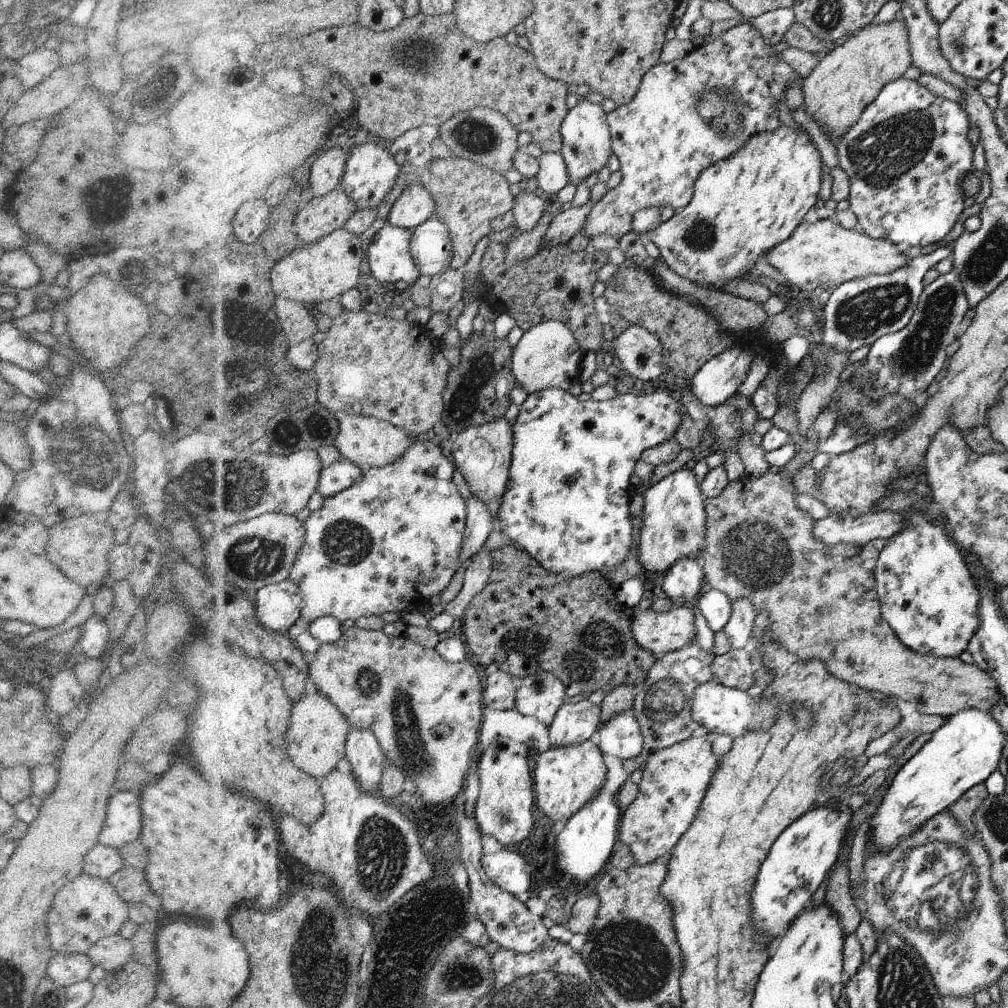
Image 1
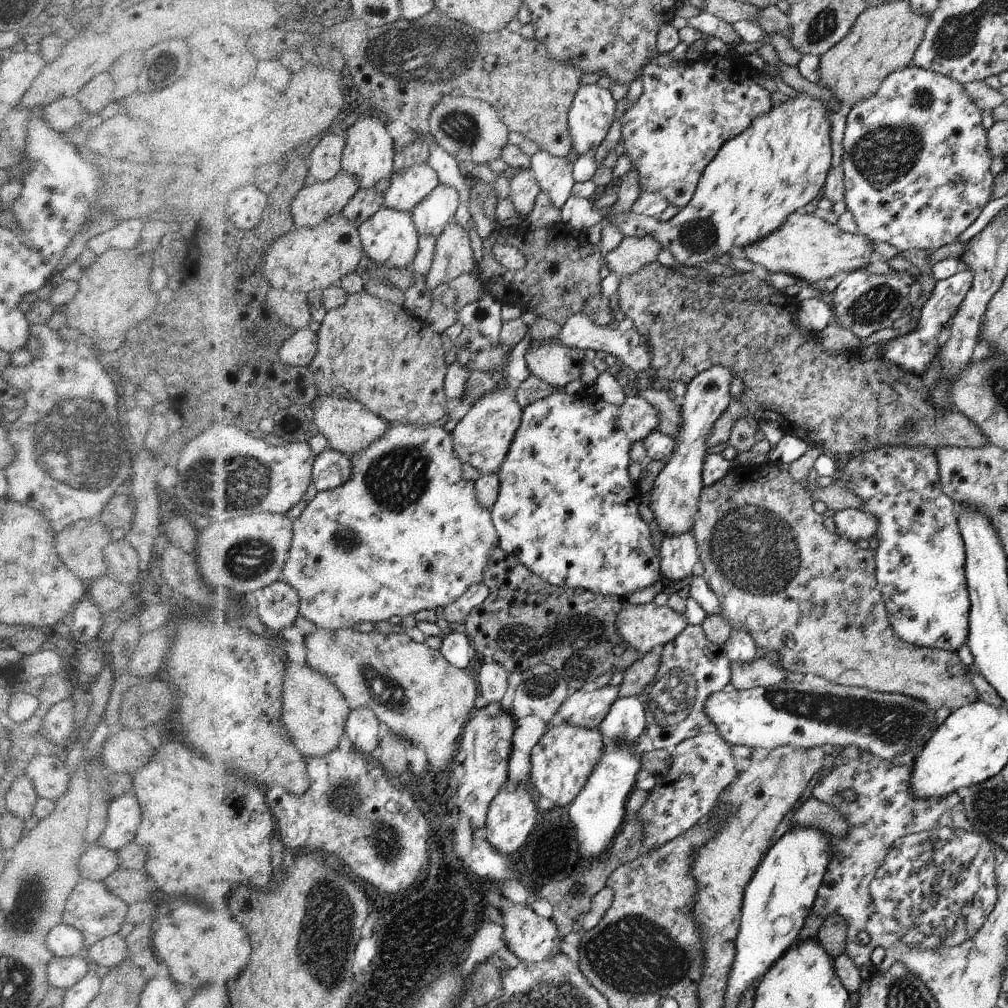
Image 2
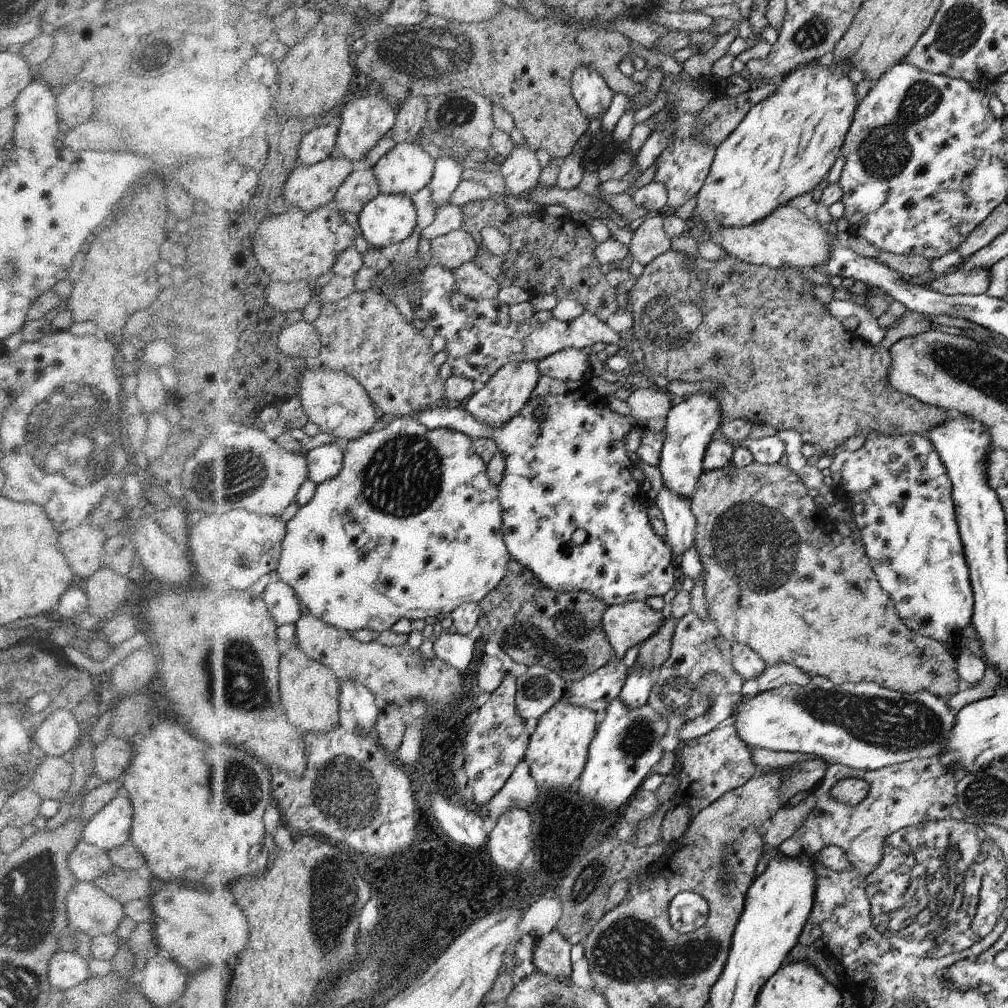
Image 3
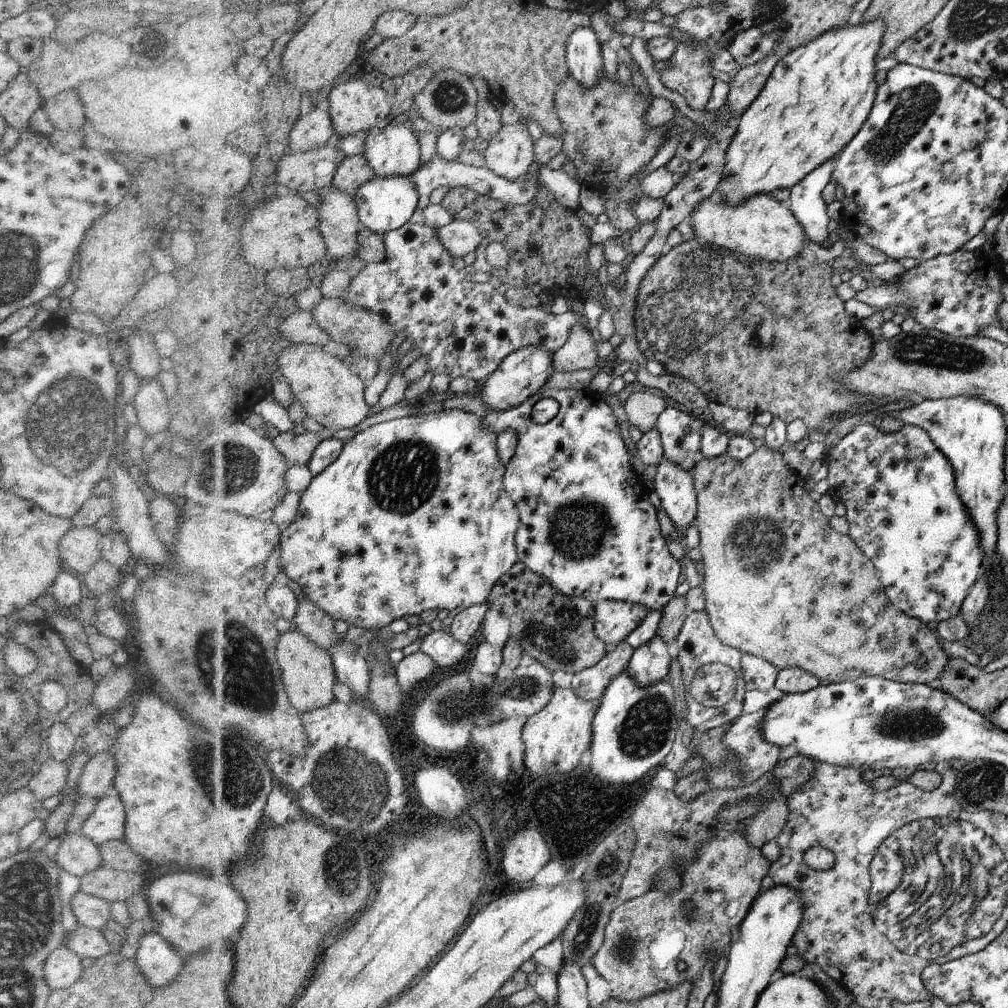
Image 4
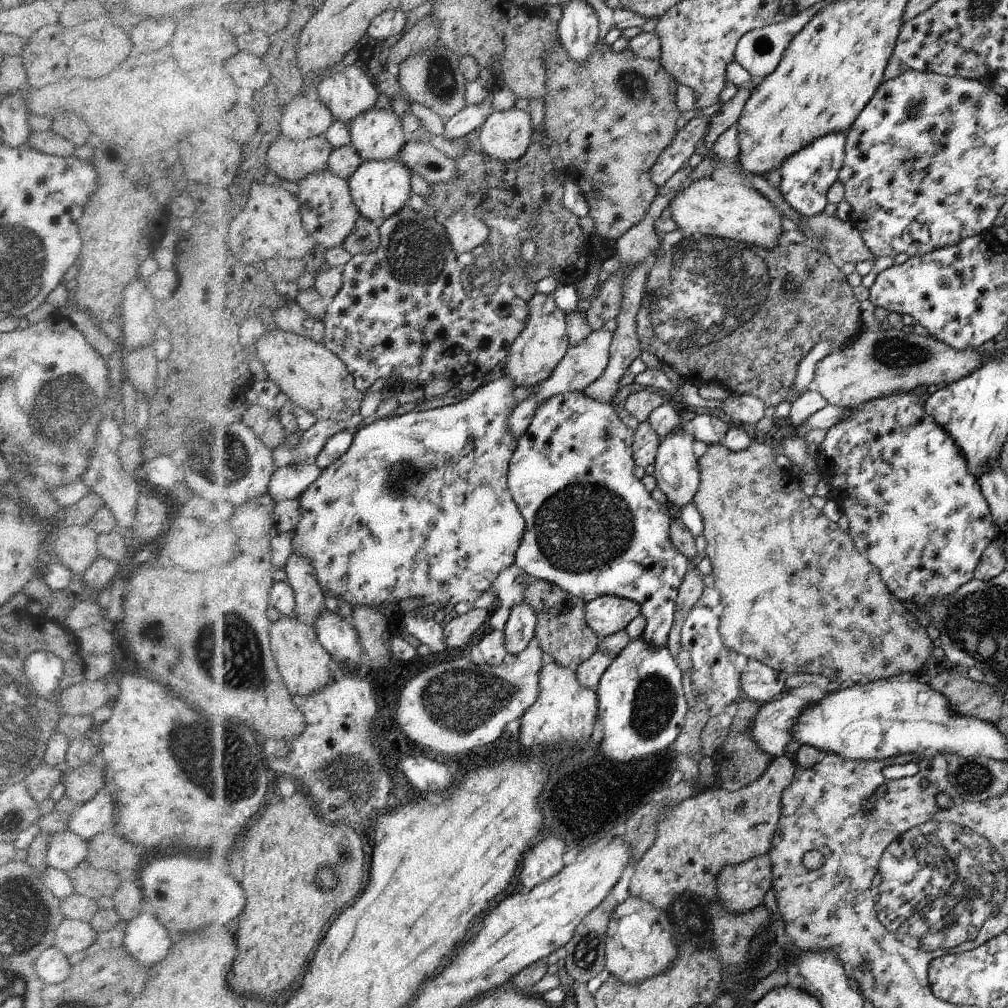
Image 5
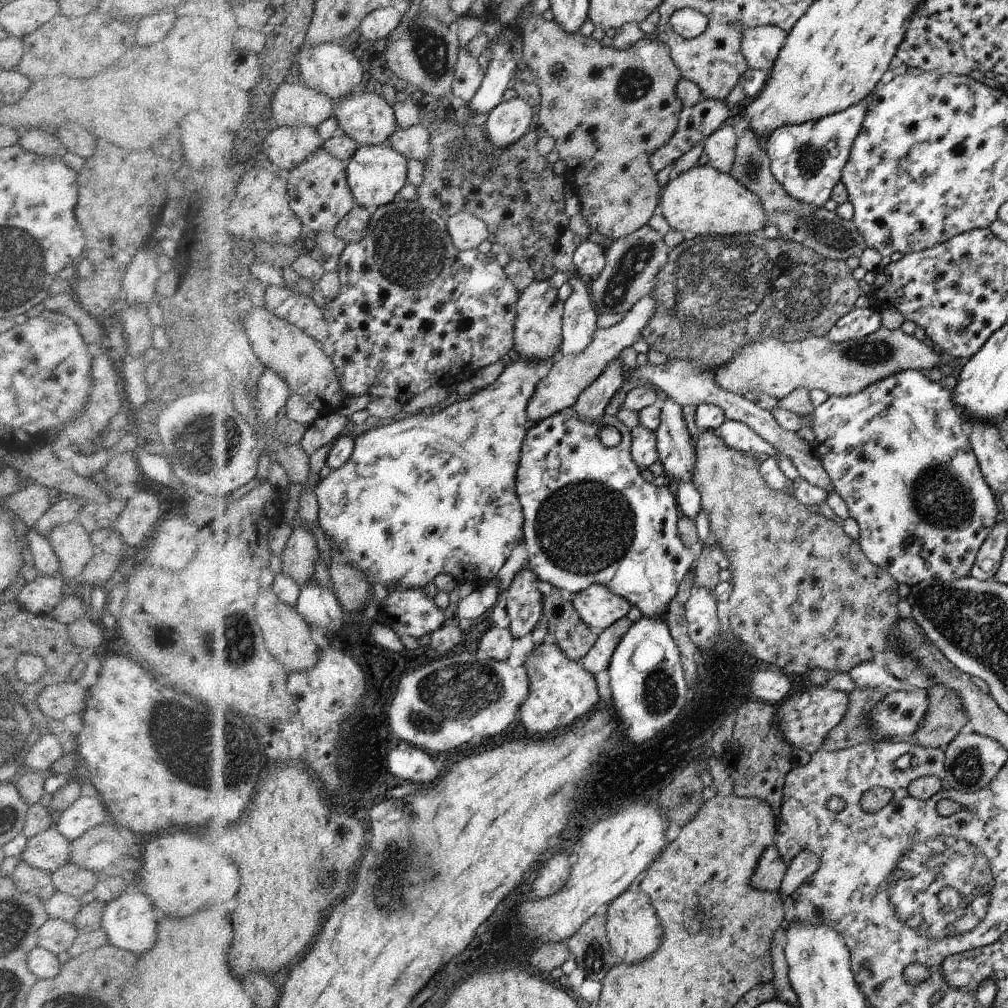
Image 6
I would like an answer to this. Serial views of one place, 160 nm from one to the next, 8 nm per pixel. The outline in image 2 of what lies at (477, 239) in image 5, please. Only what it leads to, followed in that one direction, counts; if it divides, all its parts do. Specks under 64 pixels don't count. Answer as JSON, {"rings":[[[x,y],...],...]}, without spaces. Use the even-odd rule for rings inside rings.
{"rings":[[[457,222],[450,224],[448,232],[438,237],[434,251],[436,256],[432,272],[427,276],[431,291],[439,291],[461,274],[470,273],[473,269],[474,258],[468,232]]]}

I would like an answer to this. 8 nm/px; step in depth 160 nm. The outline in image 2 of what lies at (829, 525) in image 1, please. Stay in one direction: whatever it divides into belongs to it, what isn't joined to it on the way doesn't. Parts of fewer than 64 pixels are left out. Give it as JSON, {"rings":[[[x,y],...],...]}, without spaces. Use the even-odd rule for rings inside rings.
{"rings":[[[847,508],[836,511],[834,517],[836,533],[859,544],[862,539],[872,538],[878,532],[878,519],[862,509]]]}

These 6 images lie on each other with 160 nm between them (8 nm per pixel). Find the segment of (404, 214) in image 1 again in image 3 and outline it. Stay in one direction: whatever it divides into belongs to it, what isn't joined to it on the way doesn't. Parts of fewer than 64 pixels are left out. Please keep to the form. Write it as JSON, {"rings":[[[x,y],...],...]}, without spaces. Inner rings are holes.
{"rings":[[[404,142],[382,157],[374,169],[383,193],[413,196],[435,179],[437,162],[419,142]]]}

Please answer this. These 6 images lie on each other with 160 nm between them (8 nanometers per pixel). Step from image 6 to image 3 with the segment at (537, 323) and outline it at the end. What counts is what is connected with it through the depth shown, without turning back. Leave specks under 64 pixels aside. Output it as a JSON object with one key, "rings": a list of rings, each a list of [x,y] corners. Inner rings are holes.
{"rings":[[[532,361],[510,363],[506,365],[506,370],[502,370],[502,374],[498,374],[498,378],[494,378],[494,382],[488,381],[484,388],[467,399],[462,407],[475,419],[489,424],[490,427],[505,425],[510,419],[517,417],[528,404],[539,376],[540,370]]]}

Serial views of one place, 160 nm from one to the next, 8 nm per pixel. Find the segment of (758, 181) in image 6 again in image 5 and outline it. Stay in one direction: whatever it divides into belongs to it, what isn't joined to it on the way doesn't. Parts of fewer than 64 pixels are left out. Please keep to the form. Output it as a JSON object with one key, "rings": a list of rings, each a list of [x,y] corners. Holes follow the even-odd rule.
{"rings":[[[822,212],[807,219],[803,216],[802,224],[800,230],[807,236],[808,243],[831,257],[852,264],[874,258],[864,244],[861,232],[849,220]]]}

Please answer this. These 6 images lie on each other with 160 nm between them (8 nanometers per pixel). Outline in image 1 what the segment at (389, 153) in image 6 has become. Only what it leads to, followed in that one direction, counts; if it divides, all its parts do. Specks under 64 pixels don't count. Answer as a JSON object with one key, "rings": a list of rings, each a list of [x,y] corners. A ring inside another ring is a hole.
{"rings":[[[388,222],[368,248],[373,276],[378,280],[382,295],[391,293],[396,282],[414,284],[422,274],[413,257],[414,231]]]}

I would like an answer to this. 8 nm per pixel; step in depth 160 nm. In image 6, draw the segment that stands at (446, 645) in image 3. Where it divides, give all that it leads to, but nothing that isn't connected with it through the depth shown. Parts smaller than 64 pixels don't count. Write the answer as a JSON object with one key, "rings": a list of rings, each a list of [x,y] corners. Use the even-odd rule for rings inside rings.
{"rings":[[[397,585],[388,593],[389,598],[381,609],[389,614],[392,619],[390,626],[400,637],[433,636],[445,626],[446,612],[434,598],[426,596],[424,589],[407,589]]]}

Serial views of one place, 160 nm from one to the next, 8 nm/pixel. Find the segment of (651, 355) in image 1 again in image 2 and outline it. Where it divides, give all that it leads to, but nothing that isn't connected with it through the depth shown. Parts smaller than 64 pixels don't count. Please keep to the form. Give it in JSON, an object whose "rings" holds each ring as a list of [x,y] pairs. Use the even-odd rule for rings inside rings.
{"rings":[[[572,315],[563,324],[559,338],[563,344],[570,348],[574,347],[583,351],[591,348],[596,352],[608,352],[608,354],[622,360],[634,372],[646,371],[651,367],[651,358],[643,341],[643,336],[634,326],[627,331],[622,331],[615,325],[606,327],[596,325],[586,315]]]}

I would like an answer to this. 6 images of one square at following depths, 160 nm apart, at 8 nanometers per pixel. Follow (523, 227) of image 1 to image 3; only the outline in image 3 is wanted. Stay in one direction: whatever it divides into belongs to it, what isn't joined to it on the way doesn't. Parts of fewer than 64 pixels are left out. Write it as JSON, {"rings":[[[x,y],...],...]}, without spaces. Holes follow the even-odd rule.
{"rings":[[[526,145],[522,148],[515,146],[509,157],[499,161],[503,163],[499,172],[505,180],[507,192],[518,198],[528,196],[528,192],[538,184],[538,176],[540,176],[541,166],[537,156]]]}

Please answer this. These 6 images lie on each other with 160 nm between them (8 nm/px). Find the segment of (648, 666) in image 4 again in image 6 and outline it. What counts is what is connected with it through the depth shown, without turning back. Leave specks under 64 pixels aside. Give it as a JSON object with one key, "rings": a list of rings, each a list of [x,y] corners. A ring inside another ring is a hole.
{"rings":[[[574,405],[548,416],[538,423],[531,423],[528,436],[521,447],[520,469],[517,472],[517,495],[524,507],[524,541],[527,552],[527,568],[536,573],[539,582],[550,582],[557,589],[568,590],[572,596],[589,589],[589,586],[602,585],[608,587],[614,594],[629,599],[632,606],[638,608],[644,617],[666,616],[669,610],[669,602],[676,596],[678,586],[684,580],[684,574],[688,574],[688,570],[694,562],[694,556],[682,542],[678,530],[676,530],[679,508],[676,506],[677,500],[674,500],[674,496],[668,492],[670,487],[656,488],[654,484],[646,482],[640,476],[638,466],[634,463],[633,458],[630,458],[630,440],[633,440],[633,436],[630,436],[630,430],[616,416],[604,414],[602,418],[598,418],[598,424],[587,423],[578,415]],[[604,426],[612,426],[619,431],[621,442],[617,446],[607,447],[602,444],[598,437],[598,430]]]}

